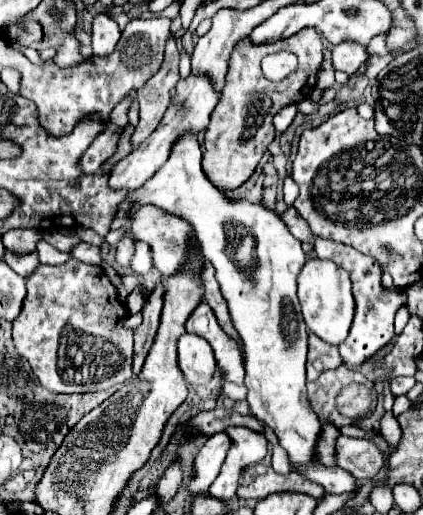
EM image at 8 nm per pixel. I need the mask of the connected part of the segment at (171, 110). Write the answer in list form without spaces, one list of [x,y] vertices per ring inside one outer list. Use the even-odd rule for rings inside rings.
[[[189,75],[185,81],[179,81],[177,93],[175,93],[173,101],[169,103],[157,129],[151,133],[149,139],[145,139],[141,145],[137,145],[135,151],[131,151],[125,159],[121,159],[113,167],[113,173],[109,177],[109,185],[113,189],[121,189],[121,187],[125,187],[129,191],[139,189],[169,159],[169,153],[173,149],[173,141],[177,141],[177,137],[181,137],[181,133],[197,133],[199,135],[201,131],[207,129],[209,117],[211,117],[215,105],[217,105],[217,93],[213,91],[213,83],[207,77]]]

